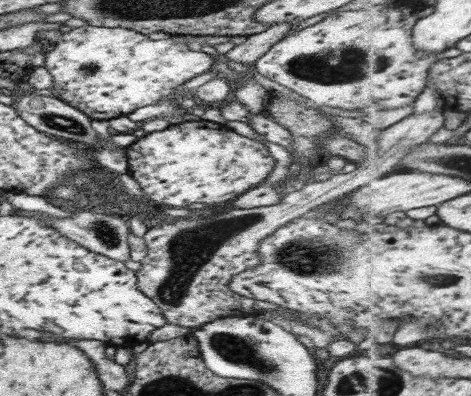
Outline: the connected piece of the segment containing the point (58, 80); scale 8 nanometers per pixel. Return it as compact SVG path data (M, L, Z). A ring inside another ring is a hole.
M84 25L60 29L54 47L42 54L42 66L52 76L51 96L92 119L112 119L170 97L176 86L212 69L213 58L191 51L170 38L152 40L123 27Z

